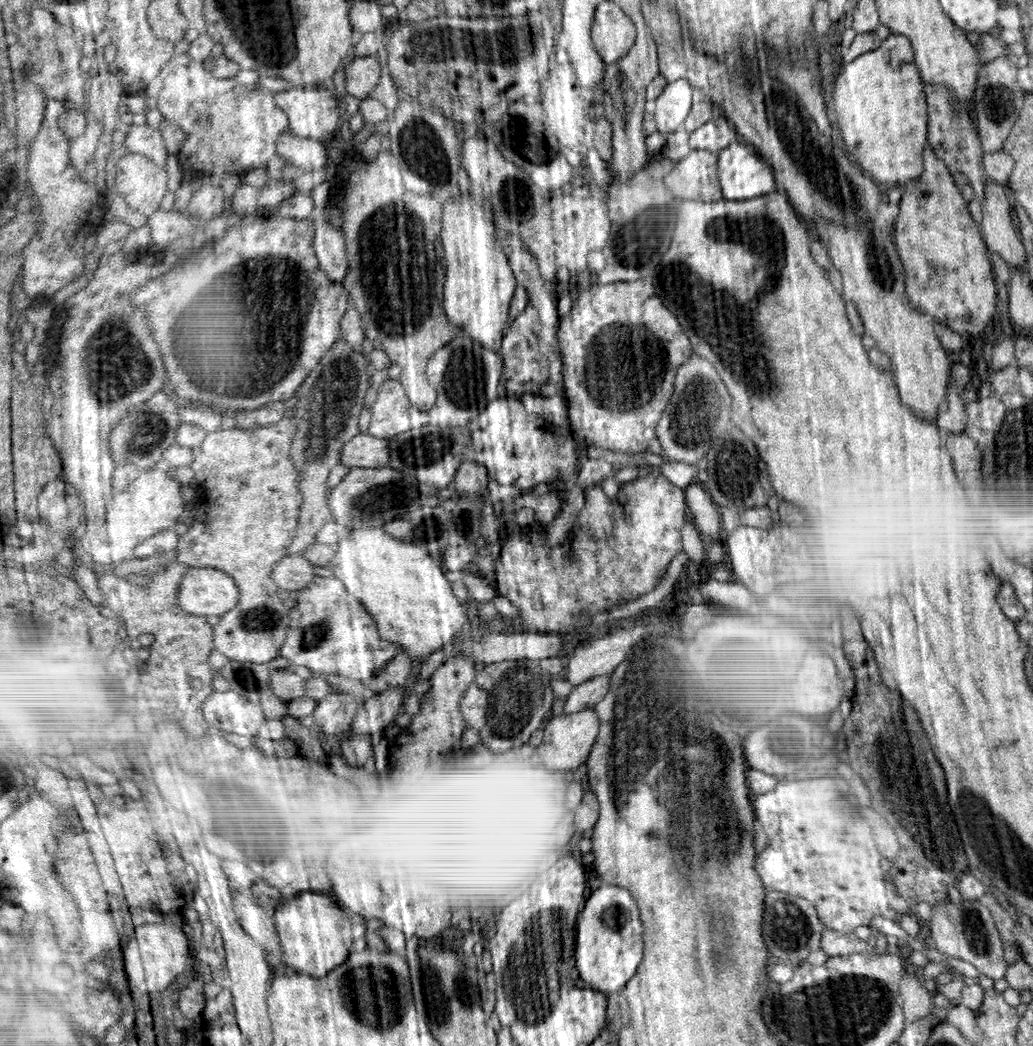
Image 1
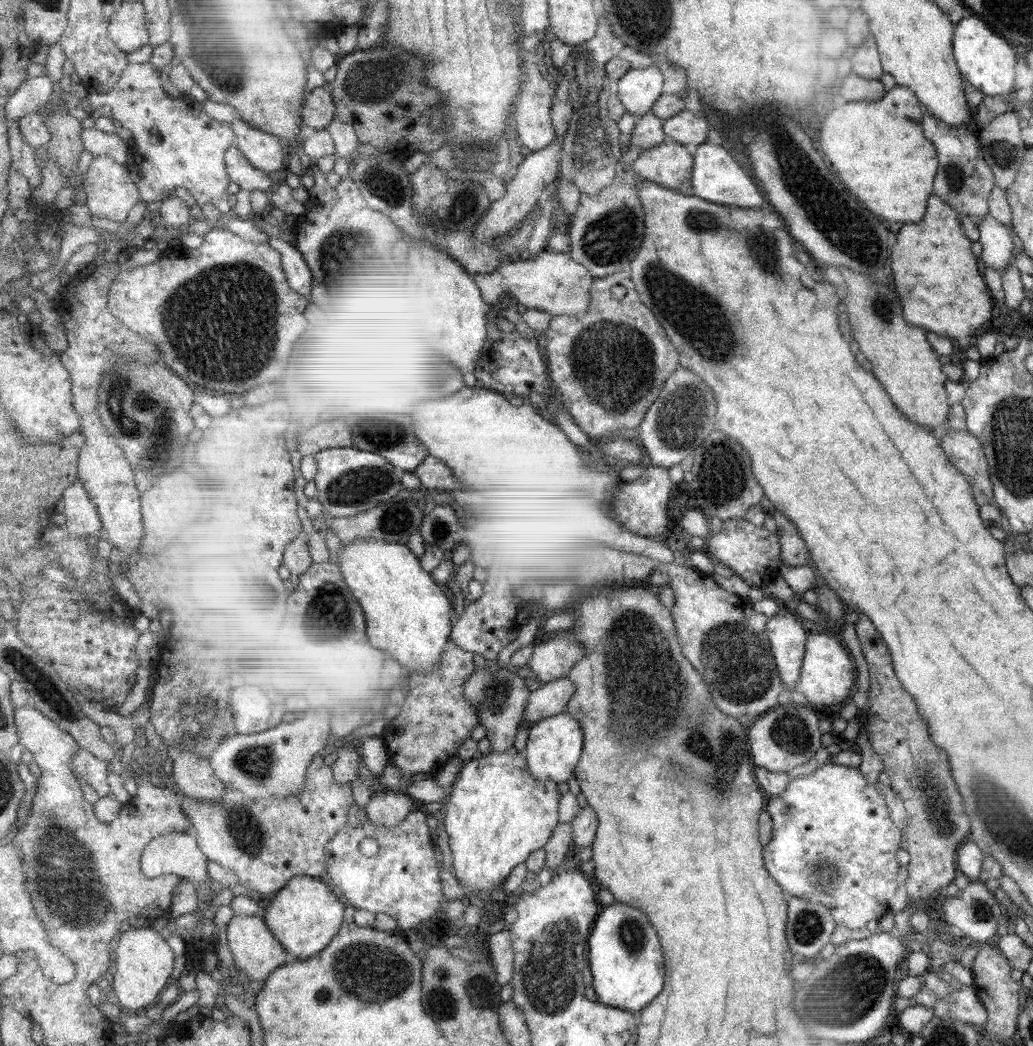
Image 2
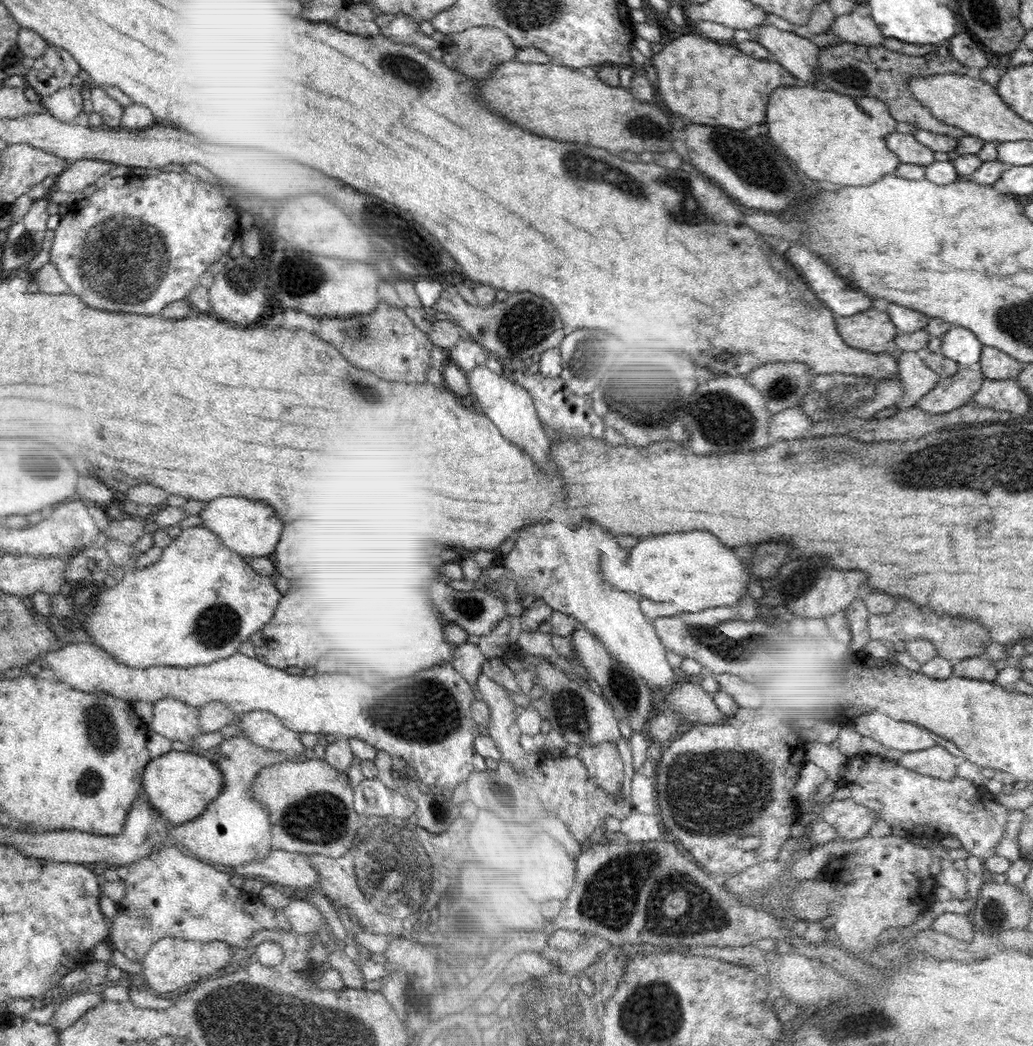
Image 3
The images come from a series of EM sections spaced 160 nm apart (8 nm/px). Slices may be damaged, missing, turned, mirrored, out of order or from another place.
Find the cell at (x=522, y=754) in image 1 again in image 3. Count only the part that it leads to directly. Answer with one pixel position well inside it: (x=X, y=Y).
(x=204, y=598)

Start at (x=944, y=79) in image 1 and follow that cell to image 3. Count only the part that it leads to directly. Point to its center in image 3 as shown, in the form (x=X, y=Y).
(x=962, y=101)

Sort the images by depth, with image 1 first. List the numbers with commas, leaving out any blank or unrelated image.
1, 2, 3

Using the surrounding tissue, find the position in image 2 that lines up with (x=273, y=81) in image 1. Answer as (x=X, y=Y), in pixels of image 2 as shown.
(x=226, y=107)

